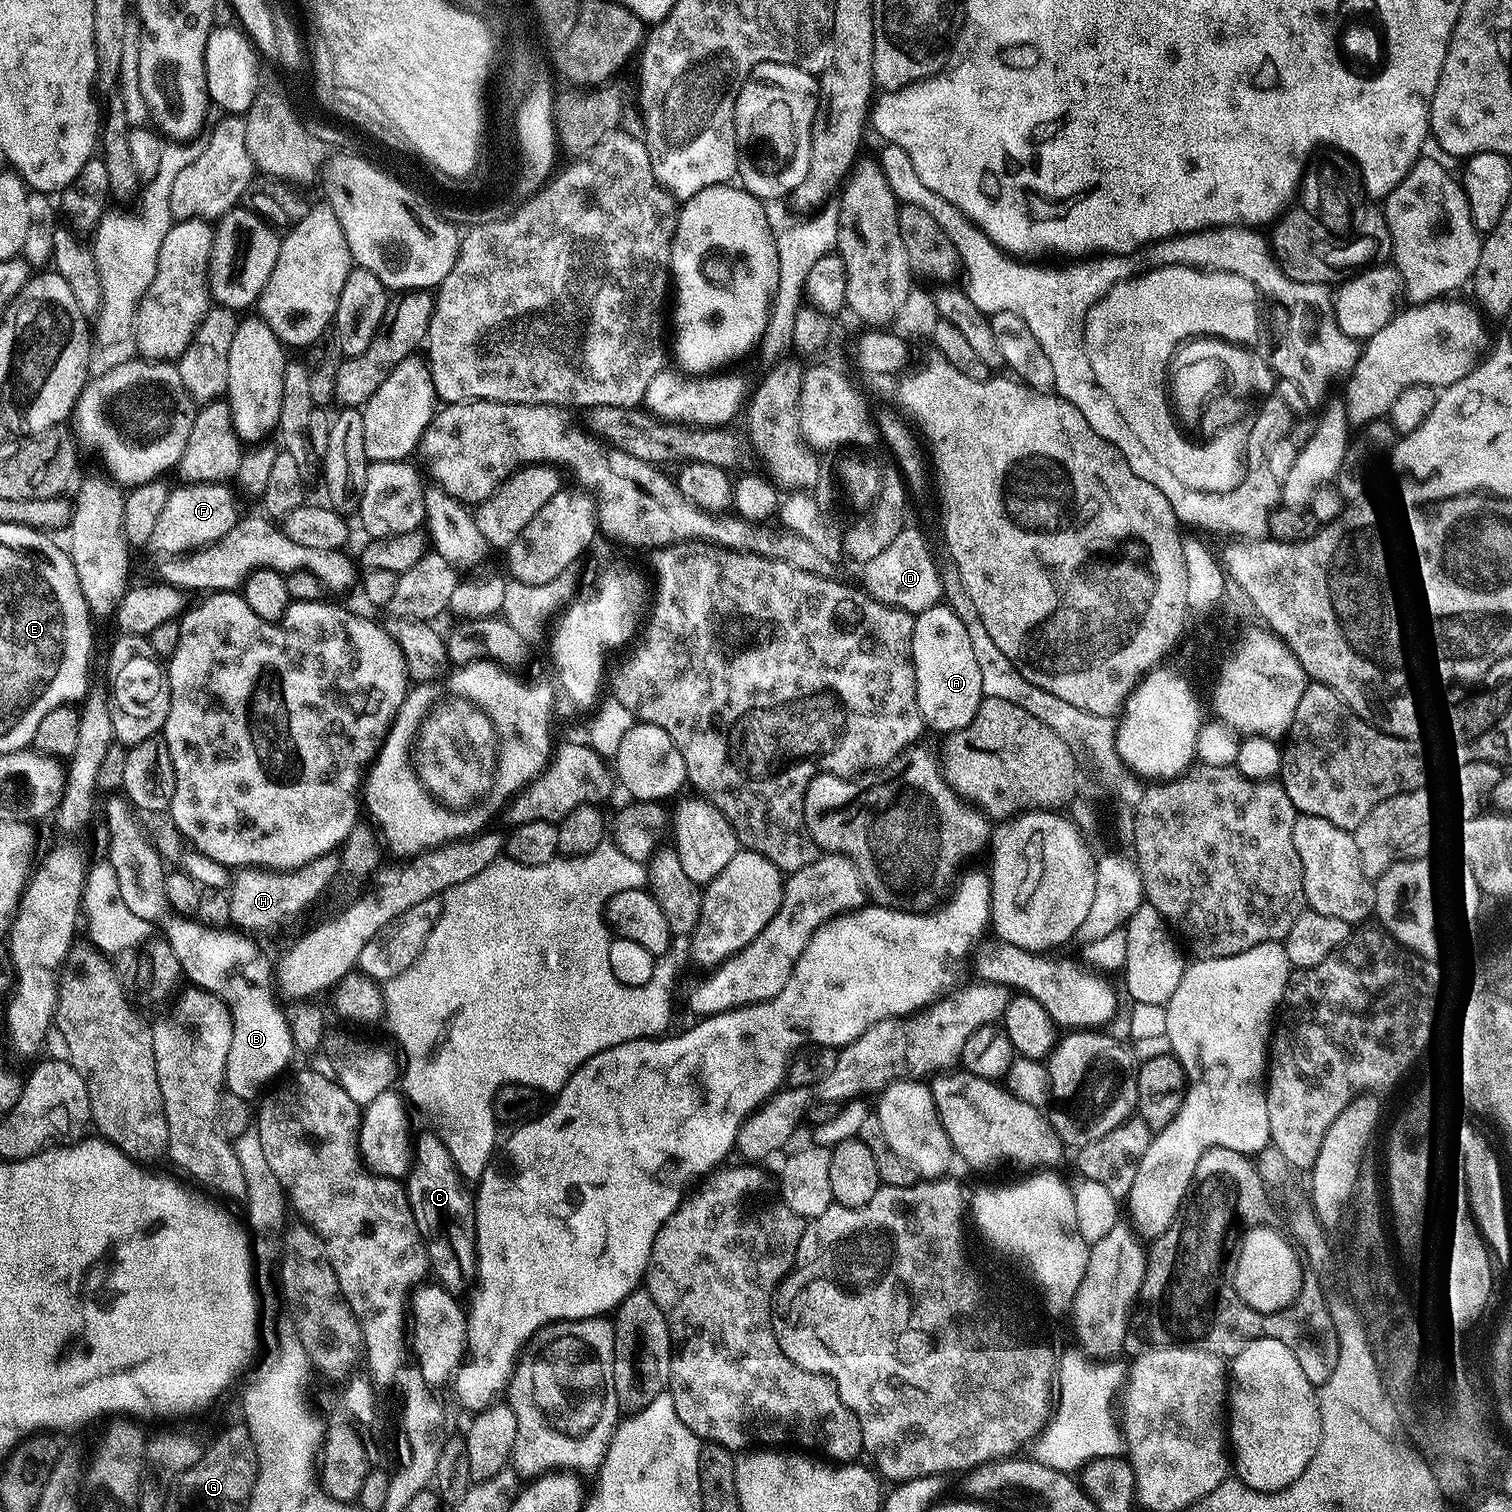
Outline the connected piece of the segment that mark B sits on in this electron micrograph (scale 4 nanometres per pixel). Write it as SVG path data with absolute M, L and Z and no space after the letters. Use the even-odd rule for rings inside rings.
M120 794L109 796L112 797L102 804L104 828L108 831L106 859L114 866L122 902L126 902L126 907L133 914L138 914L138 918L149 922L161 919L160 928L168 939L167 947L174 954L178 968L192 979L191 983L196 988L212 992L228 1005L233 1018L233 1041L226 1056L224 1087L233 1096L255 1101L273 1083L271 1080L291 1062L292 1056L297 1055L289 1017L285 1009L283 1012L276 1005L278 996L274 991L273 961L268 961L260 953L259 946L239 931L214 929L169 914L164 893L166 867L159 850L148 841L143 826L136 821L137 813L131 803ZM235 968L236 976L228 976Z

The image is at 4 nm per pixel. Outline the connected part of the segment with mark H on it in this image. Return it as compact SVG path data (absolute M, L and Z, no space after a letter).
M331 853L291 873L241 869L230 886L230 922L244 932L268 930L286 924L314 903L332 880L337 879L338 873L339 857Z

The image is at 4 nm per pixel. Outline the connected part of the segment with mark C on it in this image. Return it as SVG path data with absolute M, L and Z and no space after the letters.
M427 1131L428 1132L422 1133L418 1138L416 1136L414 1140L414 1159L411 1161L411 1167L408 1169L408 1175L406 1177L408 1201L410 1202L410 1210L414 1214L414 1222L418 1222L418 1230L422 1234L425 1244L428 1245L428 1262L431 1275L435 1277L443 1287L447 1288L449 1292L460 1294L460 1291L464 1288L464 1280L471 1281L476 1274L476 1210L473 1201L470 1199L469 1189L468 1192L464 1189L464 1187L466 1187L465 1181L462 1179L460 1173L456 1171L454 1158L450 1158L450 1150L446 1150L446 1146L441 1142L435 1131Z

